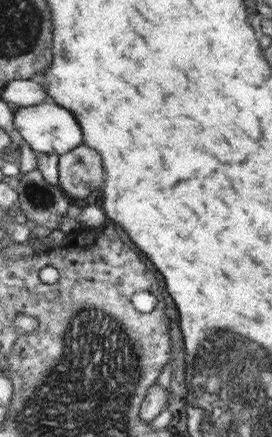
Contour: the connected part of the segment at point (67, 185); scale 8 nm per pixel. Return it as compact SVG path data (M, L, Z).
M85 144L61 155L59 160L60 187L72 199L83 199L98 190L104 182L102 156Z

